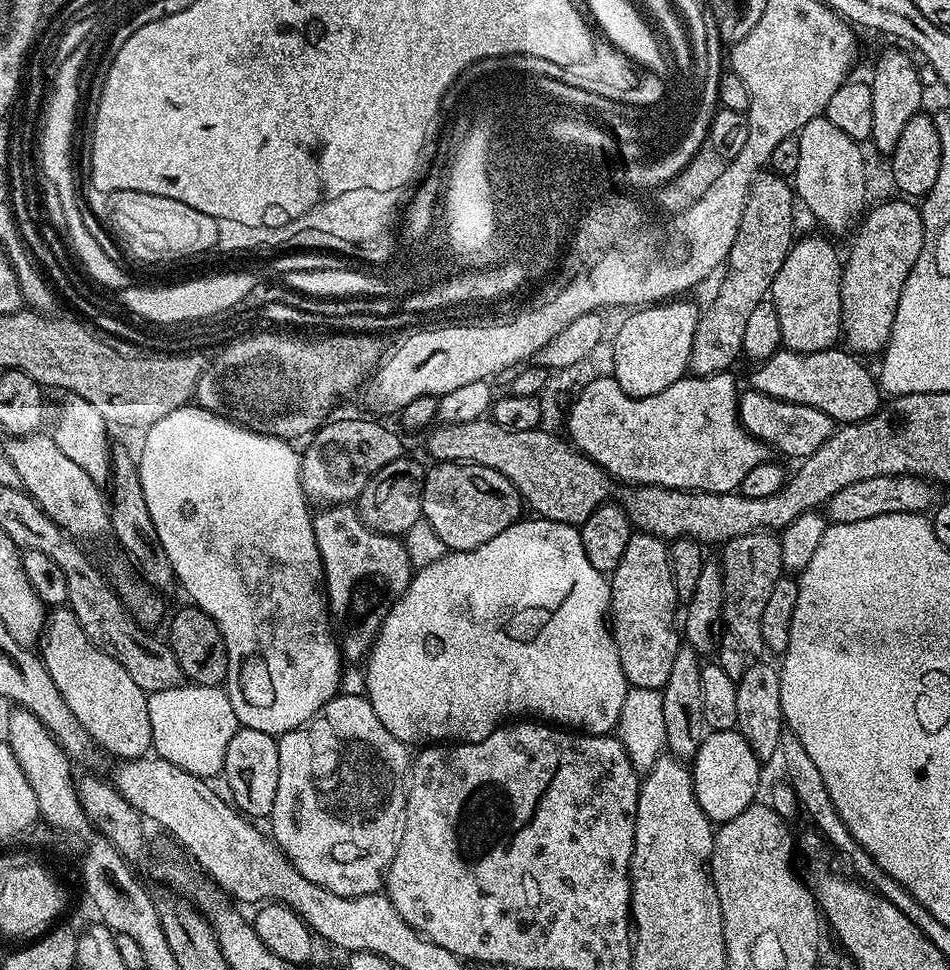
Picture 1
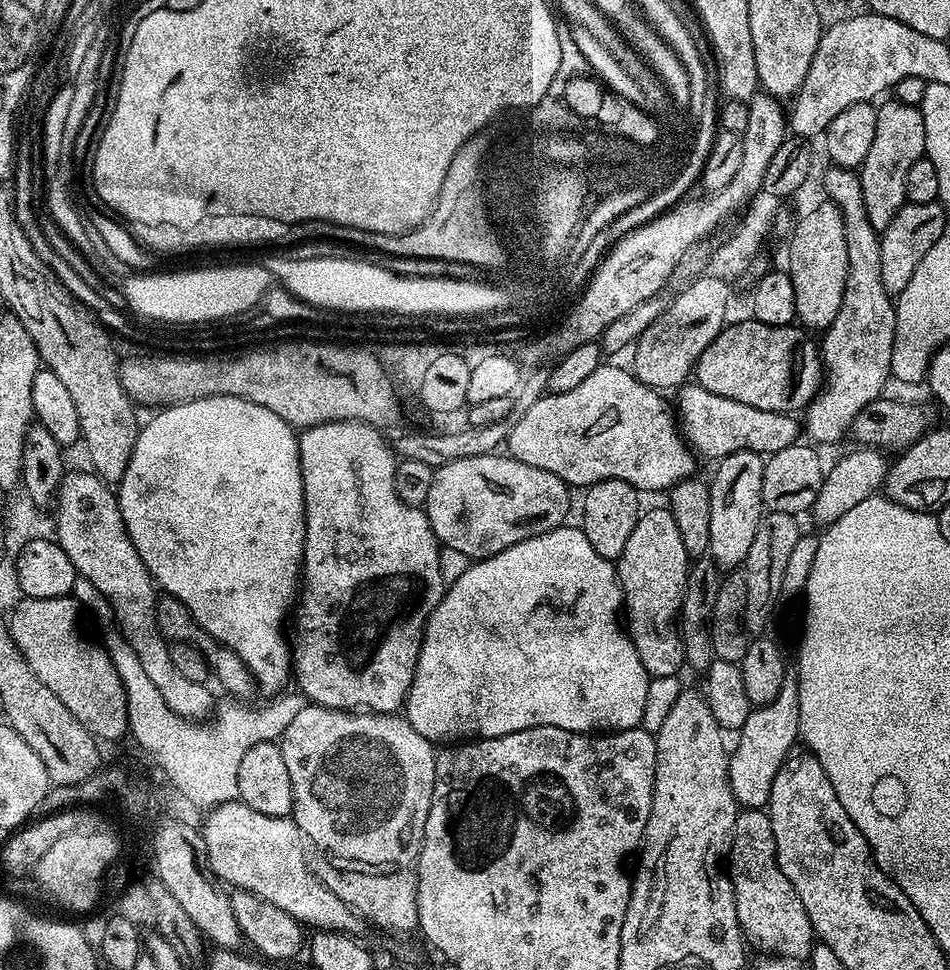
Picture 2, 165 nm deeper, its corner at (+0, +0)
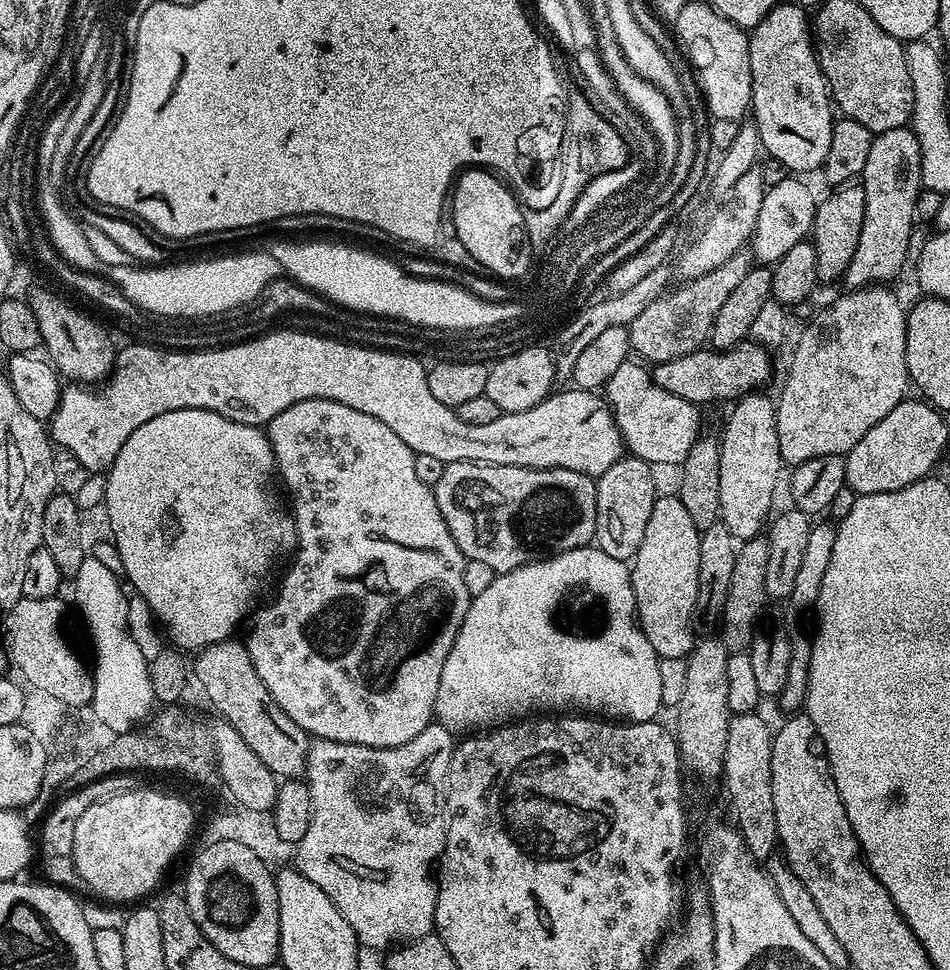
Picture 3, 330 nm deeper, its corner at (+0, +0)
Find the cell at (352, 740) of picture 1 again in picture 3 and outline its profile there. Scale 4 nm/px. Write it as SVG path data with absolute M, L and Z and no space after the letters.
M438 722L428 724L426 730L422 730L422 734L418 734L418 738L410 738L410 742L393 748L358 746L350 742L322 739L317 739L311 745L308 752L306 783L312 799L312 817L310 826L306 830L306 838L302 838L299 844L295 845L296 861L294 864L302 875L310 878L310 882L314 882L314 886L318 886L318 890L322 890L322 894L326 894L326 898L330 898L330 902L334 902L334 906L338 906L342 918L346 918L346 922L350 922L350 926L356 931L357 941L365 949L384 947L387 949L389 946L396 946L401 942L411 942L417 940L419 936L429 935L436 927L434 910L436 909L438 884L434 879L434 865L444 855L446 846L450 819L448 815L448 775L450 774L450 758L454 754L456 746L454 733L446 730L446 726L442 726Z

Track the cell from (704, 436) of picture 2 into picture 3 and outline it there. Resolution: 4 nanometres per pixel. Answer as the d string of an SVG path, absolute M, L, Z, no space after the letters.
M629 358L614 370L614 375L604 383L602 395L616 419L625 449L650 465L683 465L690 446L694 446L702 434L701 409L686 402L686 398L678 398L678 394L662 390L662 386L654 382L651 371L635 359Z

